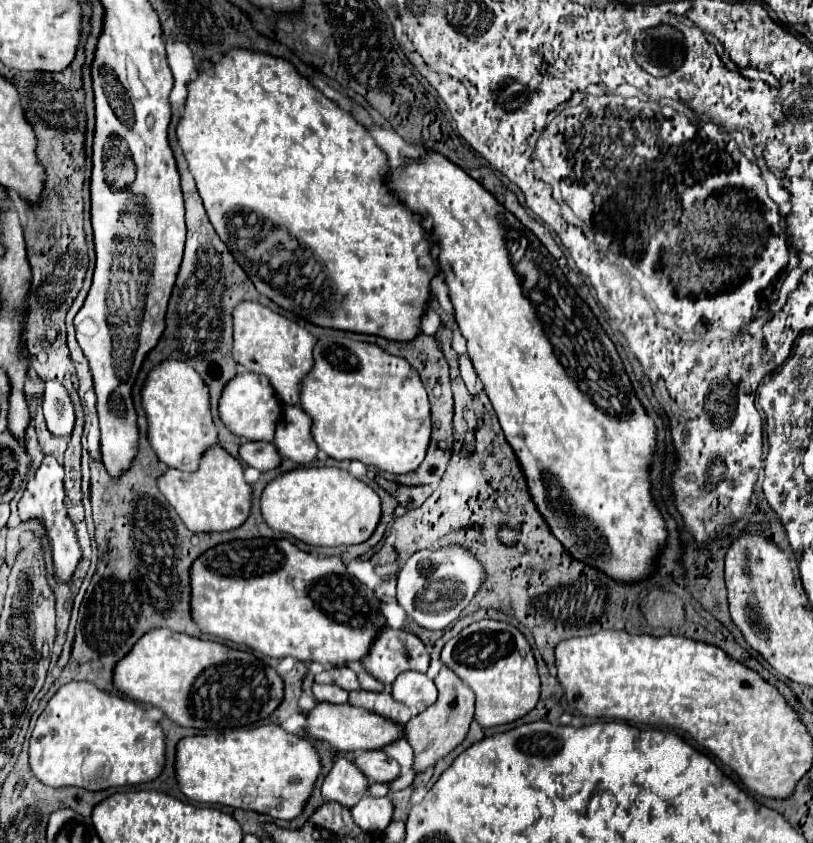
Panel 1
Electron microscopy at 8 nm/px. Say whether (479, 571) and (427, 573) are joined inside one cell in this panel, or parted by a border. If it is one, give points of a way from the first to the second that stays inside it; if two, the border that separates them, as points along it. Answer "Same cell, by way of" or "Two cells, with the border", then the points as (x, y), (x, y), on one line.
Same cell, by way of (436, 575)

